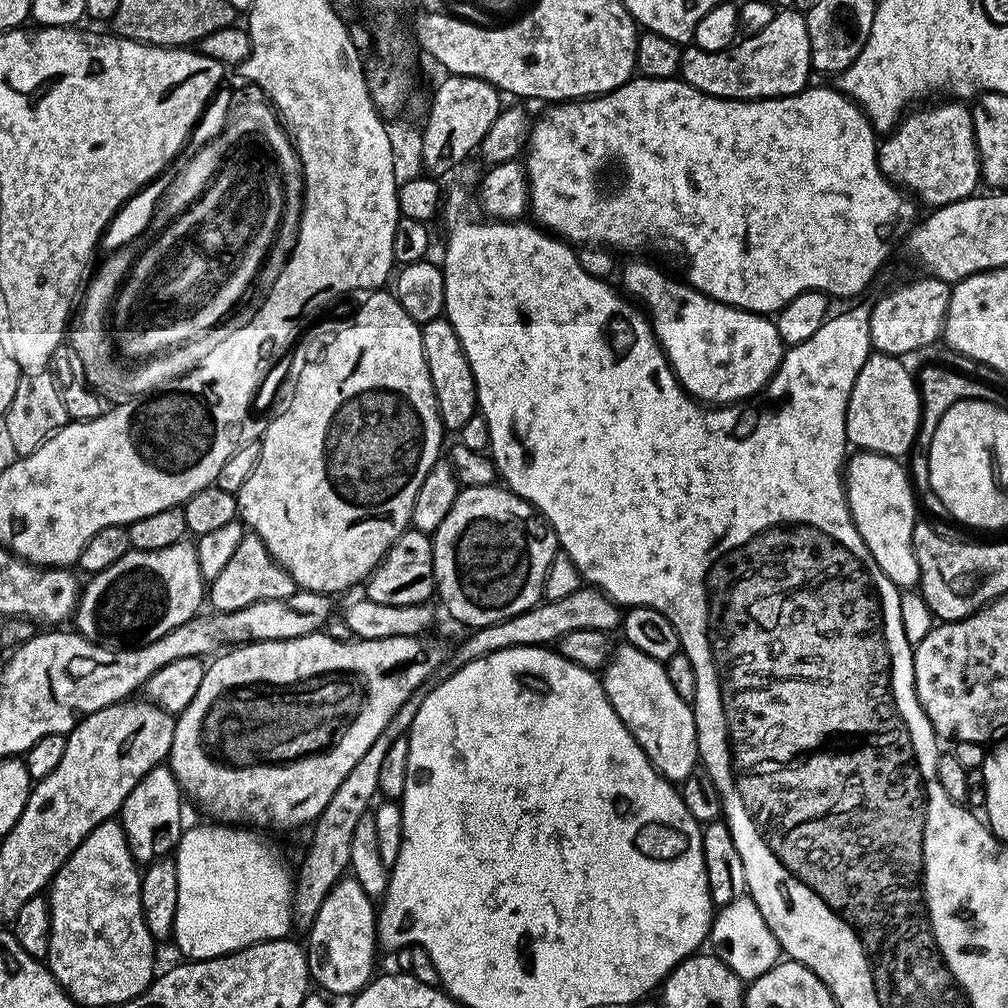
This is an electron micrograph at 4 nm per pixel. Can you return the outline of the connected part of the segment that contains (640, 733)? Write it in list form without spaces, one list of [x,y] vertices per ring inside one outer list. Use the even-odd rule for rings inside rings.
[[[621,643],[608,657],[602,669],[602,683],[608,700],[614,706],[618,718],[630,730],[630,734],[648,755],[648,761],[667,780],[682,782],[698,767],[696,746],[696,714],[689,701],[678,698],[661,661],[642,654],[632,644]]]

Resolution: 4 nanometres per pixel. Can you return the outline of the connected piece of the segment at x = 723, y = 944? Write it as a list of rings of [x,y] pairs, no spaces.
[[[745,894],[734,902],[723,905],[712,917],[710,933],[711,951],[741,981],[751,982],[758,979],[766,970],[770,970],[781,959],[782,949],[770,926],[766,926],[766,918],[762,918],[762,910],[753,902],[752,897]]]

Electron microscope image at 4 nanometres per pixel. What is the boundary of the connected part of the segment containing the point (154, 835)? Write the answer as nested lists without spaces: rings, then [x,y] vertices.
[[[168,766],[150,770],[150,774],[143,776],[138,786],[130,790],[126,802],[120,807],[118,819],[124,828],[124,837],[128,840],[132,856],[141,865],[147,866],[157,858],[175,853],[185,823],[180,800],[182,801],[180,784]]]

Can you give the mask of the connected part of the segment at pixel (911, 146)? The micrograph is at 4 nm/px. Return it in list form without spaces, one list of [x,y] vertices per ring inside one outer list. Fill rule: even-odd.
[[[960,102],[944,103],[948,104],[909,111],[891,133],[879,141],[876,150],[876,161],[884,179],[905,193],[913,192],[908,194],[929,204],[932,210],[973,195],[982,184],[971,111]]]

